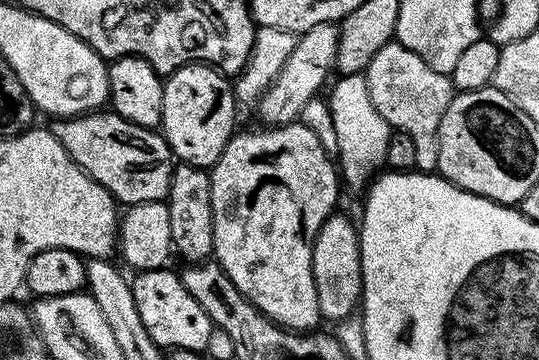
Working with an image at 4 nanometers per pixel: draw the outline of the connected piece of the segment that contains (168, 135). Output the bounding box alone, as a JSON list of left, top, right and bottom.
[160,64,238,170]

